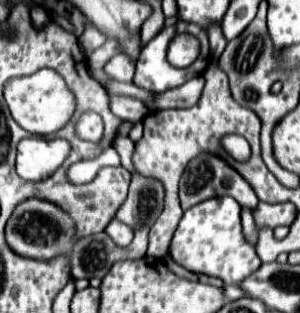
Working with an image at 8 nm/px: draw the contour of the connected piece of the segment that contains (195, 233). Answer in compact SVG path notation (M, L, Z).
M230 196L210 198L186 210L172 238L170 254L186 270L216 276L226 284L240 284L244 278L254 274L254 270L258 270L258 266L262 264L254 246L248 244L242 234L240 206Z

